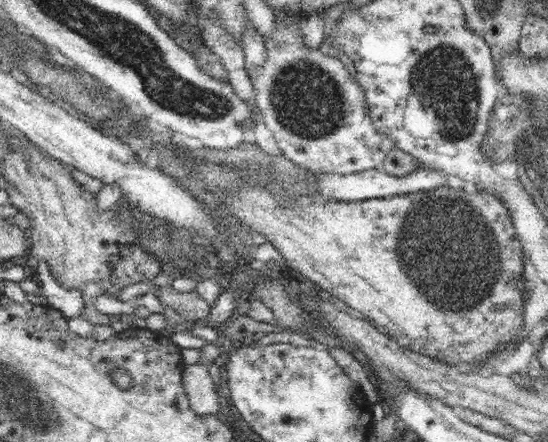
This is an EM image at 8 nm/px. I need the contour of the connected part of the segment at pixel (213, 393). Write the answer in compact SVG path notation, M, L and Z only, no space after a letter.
M206 363L184 365L182 385L184 385L184 395L188 397L190 407L196 415L206 417L220 413L220 397L218 397L220 391L216 389L216 383L208 373Z

